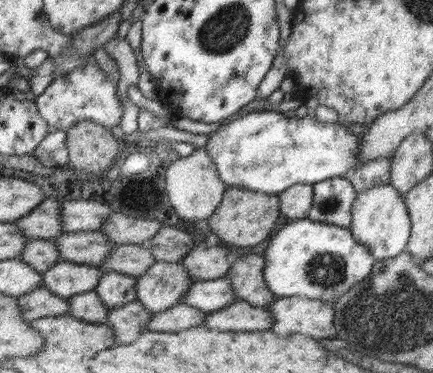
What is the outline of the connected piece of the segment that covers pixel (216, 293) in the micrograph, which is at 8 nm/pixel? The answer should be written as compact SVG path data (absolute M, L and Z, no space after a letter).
M227 278L193 281L183 304L199 309L205 314L226 308L237 298Z

